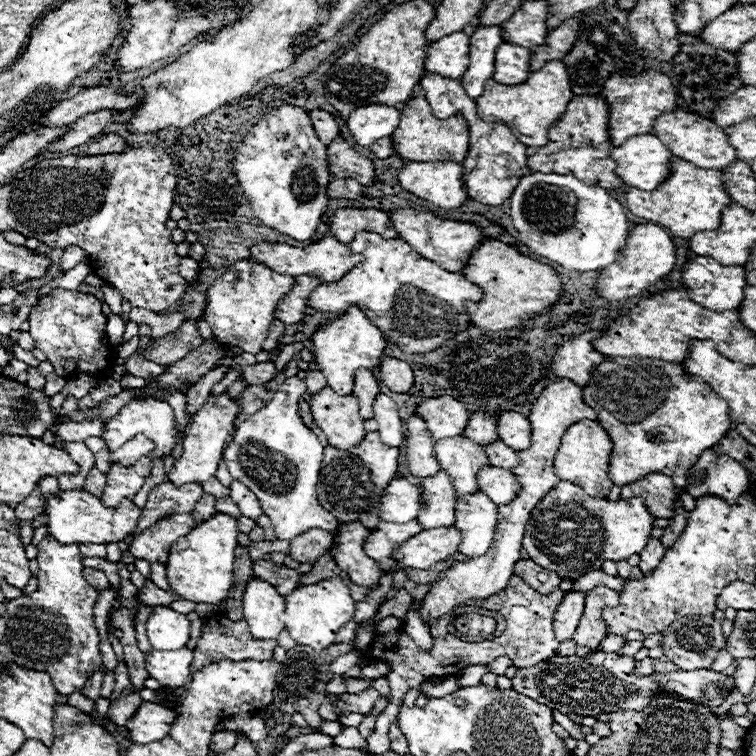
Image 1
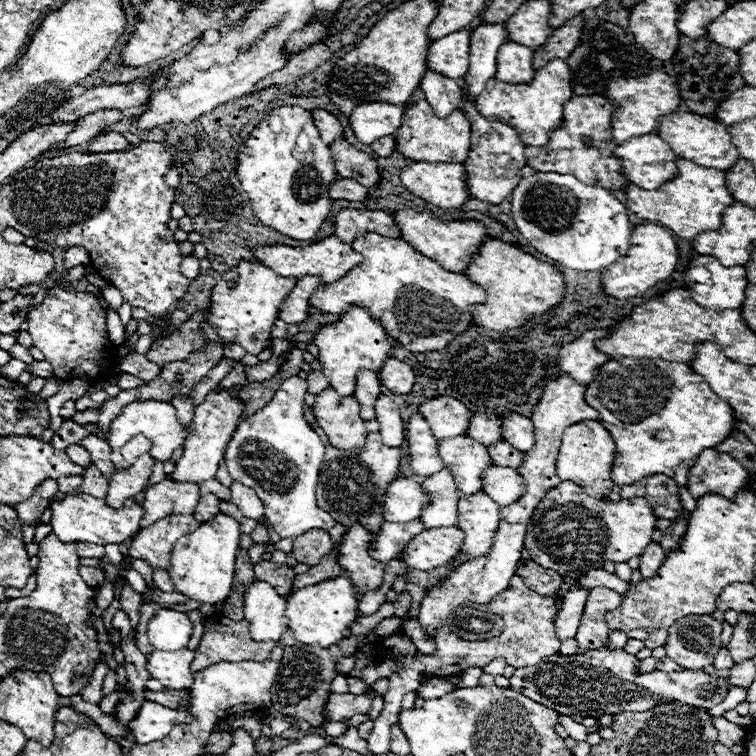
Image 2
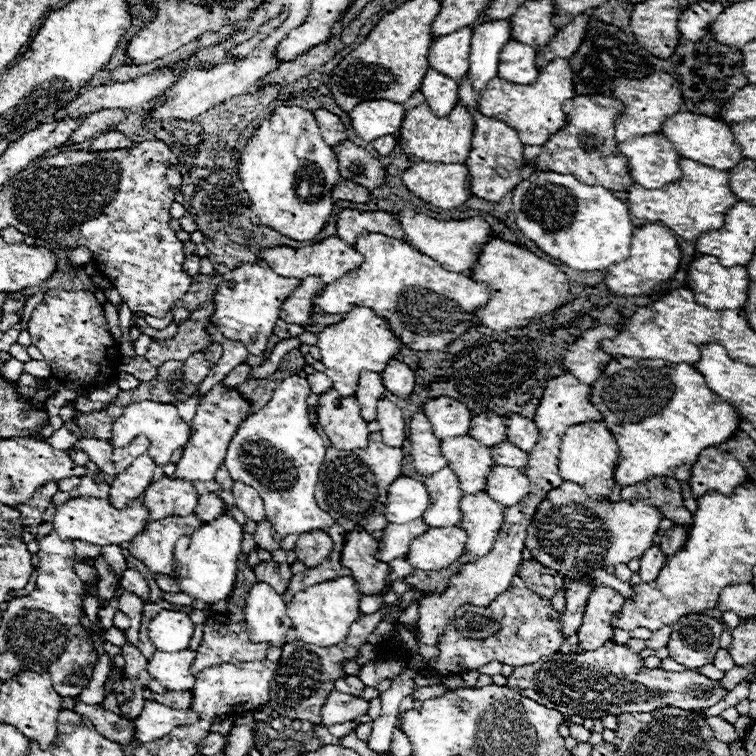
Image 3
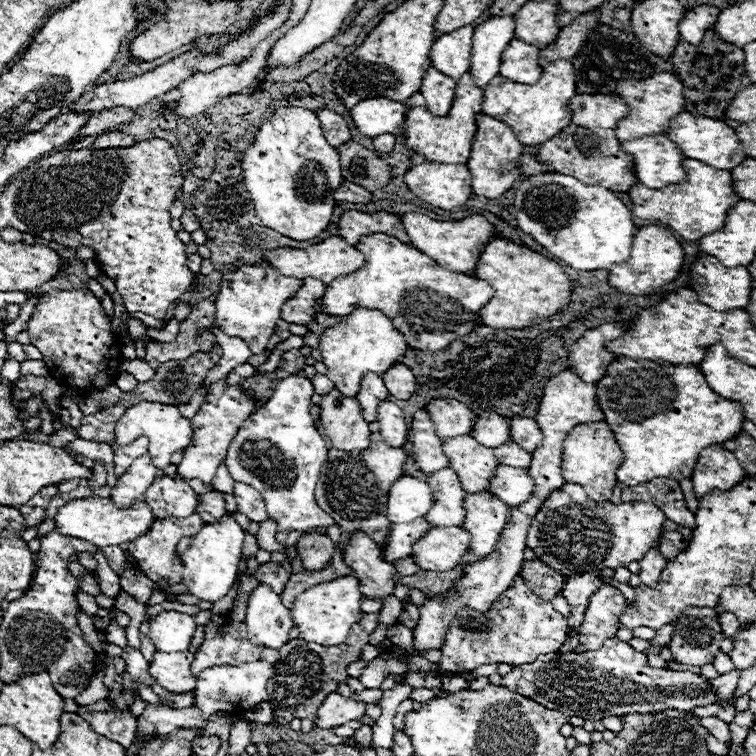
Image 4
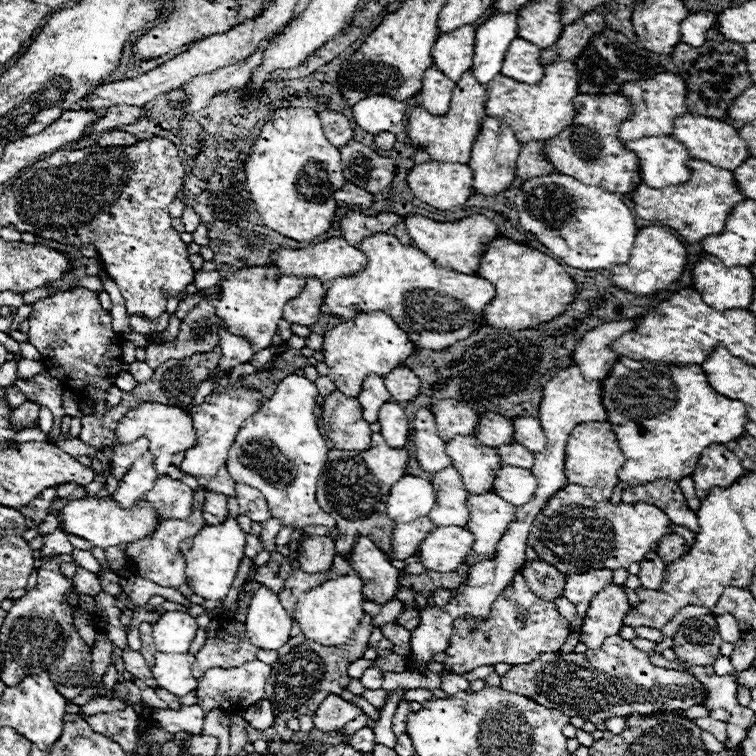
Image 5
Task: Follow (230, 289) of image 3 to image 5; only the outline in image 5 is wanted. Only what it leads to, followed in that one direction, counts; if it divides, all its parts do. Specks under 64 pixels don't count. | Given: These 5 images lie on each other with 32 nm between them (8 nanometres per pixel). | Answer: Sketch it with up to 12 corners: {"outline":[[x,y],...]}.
{"outline":[[276,266],[242,268],[222,282],[218,316],[268,348],[282,308],[304,278]]}

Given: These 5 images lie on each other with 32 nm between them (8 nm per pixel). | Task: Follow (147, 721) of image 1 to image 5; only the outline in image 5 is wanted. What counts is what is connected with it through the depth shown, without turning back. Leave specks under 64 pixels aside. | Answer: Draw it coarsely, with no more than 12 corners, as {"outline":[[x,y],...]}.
{"outline":[[198,704],[182,710],[154,710],[166,732],[200,734],[204,710]]}

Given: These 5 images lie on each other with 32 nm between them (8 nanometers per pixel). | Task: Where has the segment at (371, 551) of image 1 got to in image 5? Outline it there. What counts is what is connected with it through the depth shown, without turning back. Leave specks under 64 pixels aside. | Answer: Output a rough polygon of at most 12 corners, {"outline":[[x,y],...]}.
{"outline":[[428,516],[396,524],[392,558],[414,556],[436,526]]}

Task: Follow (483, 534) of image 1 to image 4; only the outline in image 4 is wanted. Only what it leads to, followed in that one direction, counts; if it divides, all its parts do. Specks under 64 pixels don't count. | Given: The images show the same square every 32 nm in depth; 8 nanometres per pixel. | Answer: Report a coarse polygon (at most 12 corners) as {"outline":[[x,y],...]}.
{"outline":[[490,492],[466,498],[470,552],[488,556],[510,520]]}

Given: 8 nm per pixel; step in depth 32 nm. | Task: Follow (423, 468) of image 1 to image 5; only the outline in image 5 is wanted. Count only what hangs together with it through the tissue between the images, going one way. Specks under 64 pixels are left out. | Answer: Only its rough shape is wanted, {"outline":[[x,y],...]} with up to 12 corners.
{"outline":[[420,408],[412,420],[416,460],[426,472],[452,466],[434,414]]}

